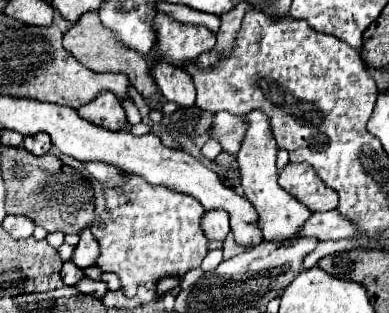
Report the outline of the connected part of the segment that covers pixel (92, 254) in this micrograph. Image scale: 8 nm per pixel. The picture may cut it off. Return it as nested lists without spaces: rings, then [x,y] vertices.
[[[86,227],[82,230],[82,234],[80,234],[80,242],[78,242],[78,246],[76,246],[70,262],[74,262],[78,268],[84,270],[84,268],[88,268],[96,260],[96,250],[98,250],[96,240],[92,238],[90,228]]]

